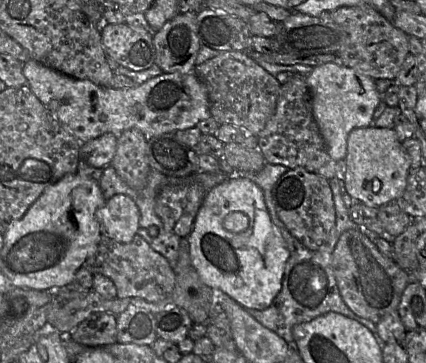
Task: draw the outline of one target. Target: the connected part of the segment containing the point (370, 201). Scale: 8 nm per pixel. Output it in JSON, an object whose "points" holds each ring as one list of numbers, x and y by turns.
{"points":[[369,126,350,132,344,159,345,191,359,203,381,207,402,196,410,173,410,158,393,129]]}

